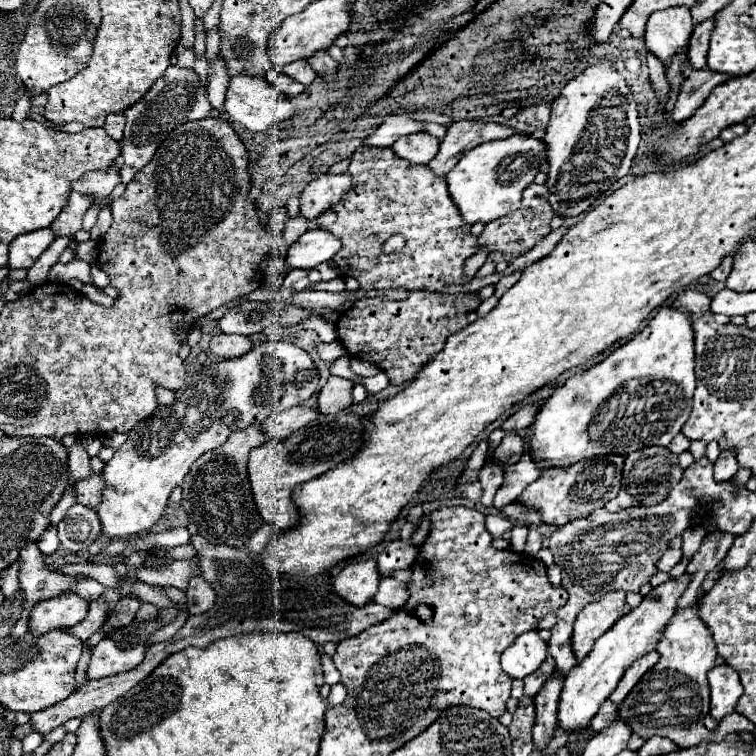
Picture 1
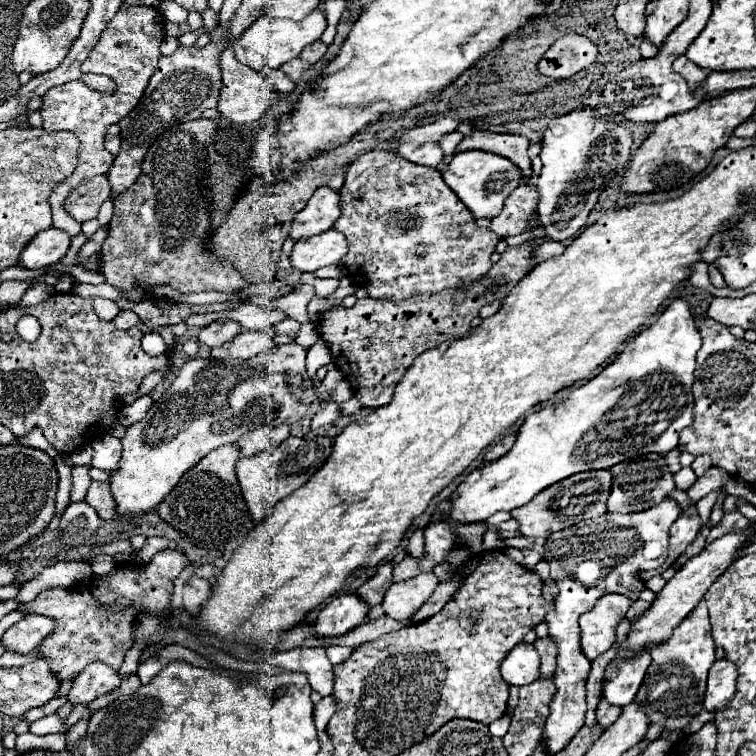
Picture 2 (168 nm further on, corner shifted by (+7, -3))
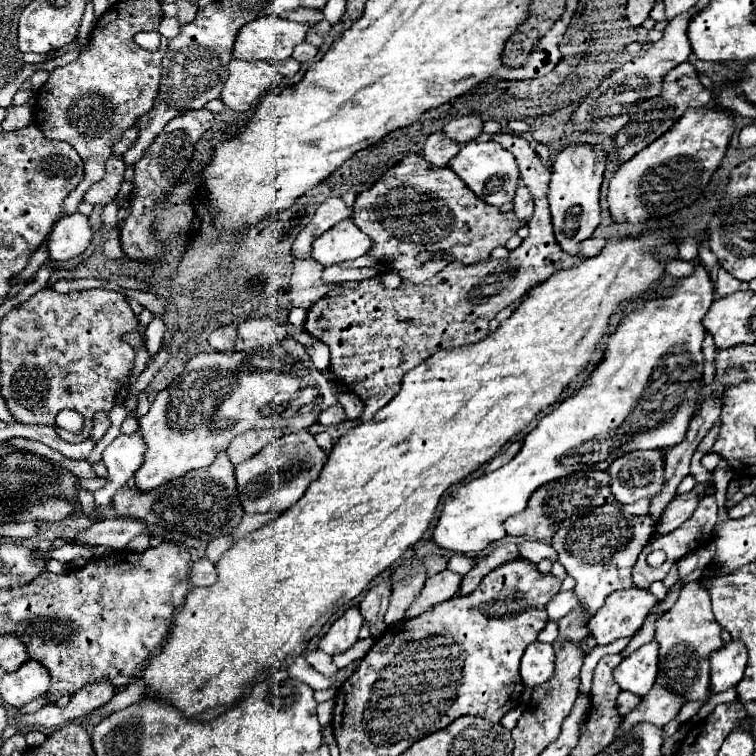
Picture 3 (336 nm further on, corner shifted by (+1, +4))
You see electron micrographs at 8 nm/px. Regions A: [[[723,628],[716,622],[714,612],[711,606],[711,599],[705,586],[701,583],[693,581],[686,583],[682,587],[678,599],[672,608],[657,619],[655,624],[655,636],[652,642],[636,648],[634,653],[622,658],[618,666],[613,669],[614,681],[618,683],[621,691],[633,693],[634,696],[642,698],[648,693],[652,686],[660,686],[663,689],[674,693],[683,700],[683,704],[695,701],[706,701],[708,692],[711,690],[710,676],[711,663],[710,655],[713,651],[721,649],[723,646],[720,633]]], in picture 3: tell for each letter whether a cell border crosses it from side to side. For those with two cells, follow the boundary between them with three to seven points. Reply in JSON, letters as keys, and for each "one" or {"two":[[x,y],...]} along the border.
{"A":{"two":[[652,640],[658,645],[655,685]]}}

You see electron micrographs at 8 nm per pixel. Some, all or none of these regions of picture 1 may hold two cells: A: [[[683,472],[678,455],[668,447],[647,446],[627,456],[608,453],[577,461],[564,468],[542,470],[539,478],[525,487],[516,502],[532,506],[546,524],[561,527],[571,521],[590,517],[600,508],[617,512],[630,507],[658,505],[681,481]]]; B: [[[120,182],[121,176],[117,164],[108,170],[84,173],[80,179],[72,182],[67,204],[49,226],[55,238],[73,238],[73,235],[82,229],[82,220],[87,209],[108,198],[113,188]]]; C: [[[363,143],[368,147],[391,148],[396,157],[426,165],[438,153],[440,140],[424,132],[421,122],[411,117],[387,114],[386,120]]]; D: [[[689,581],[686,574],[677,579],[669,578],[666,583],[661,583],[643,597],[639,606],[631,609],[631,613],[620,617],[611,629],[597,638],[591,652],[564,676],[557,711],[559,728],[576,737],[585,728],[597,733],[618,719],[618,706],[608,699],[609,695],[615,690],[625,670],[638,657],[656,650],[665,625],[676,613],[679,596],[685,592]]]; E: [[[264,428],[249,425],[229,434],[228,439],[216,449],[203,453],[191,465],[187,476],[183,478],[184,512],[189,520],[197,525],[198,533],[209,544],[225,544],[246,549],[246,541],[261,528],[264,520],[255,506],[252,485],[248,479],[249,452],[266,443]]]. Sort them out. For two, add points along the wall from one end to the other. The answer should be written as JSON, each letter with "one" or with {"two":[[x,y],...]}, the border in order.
{"A":{"two":[[625,456],[618,493],[604,507]]},"B":{"two":[[72,190],[87,194],[92,199],[93,204]]},"C":{"two":[[422,131],[400,136],[389,147]]},"D":{"two":[[607,697],[592,717],[589,728]]},"E":"one"}

